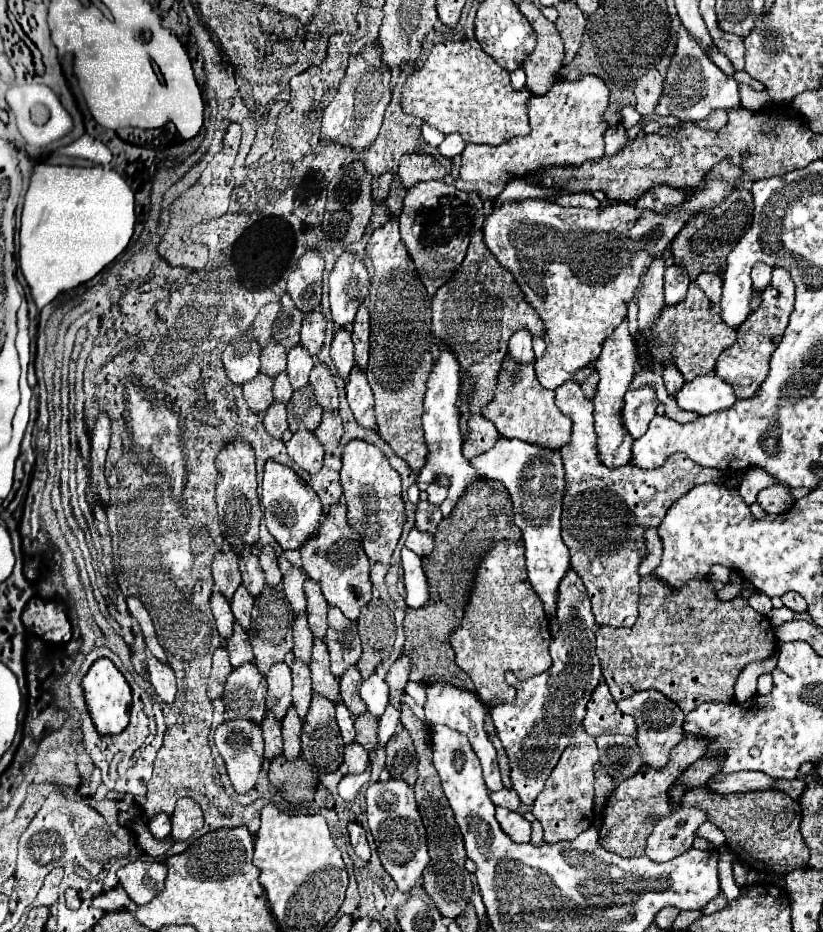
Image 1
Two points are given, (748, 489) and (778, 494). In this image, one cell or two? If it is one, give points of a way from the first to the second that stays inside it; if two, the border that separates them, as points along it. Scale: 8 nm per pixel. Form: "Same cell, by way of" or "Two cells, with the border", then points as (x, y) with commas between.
Two cells, with the border (757, 503), (758, 494), (762, 490), (764, 490), (764, 488), (770, 488), (770, 486), (773, 486), (775, 483), (777, 483)

